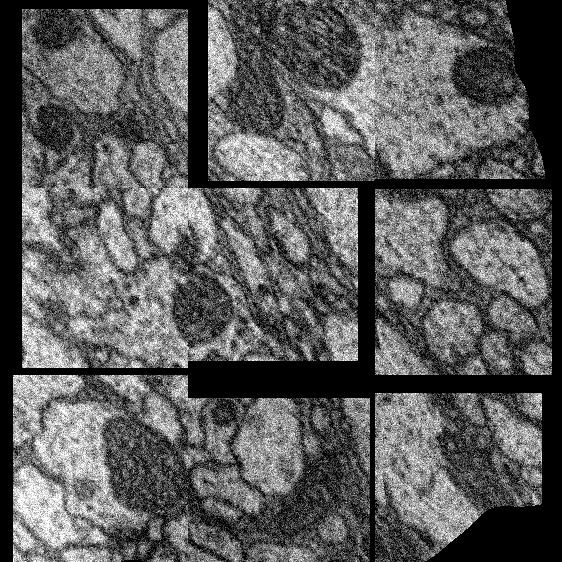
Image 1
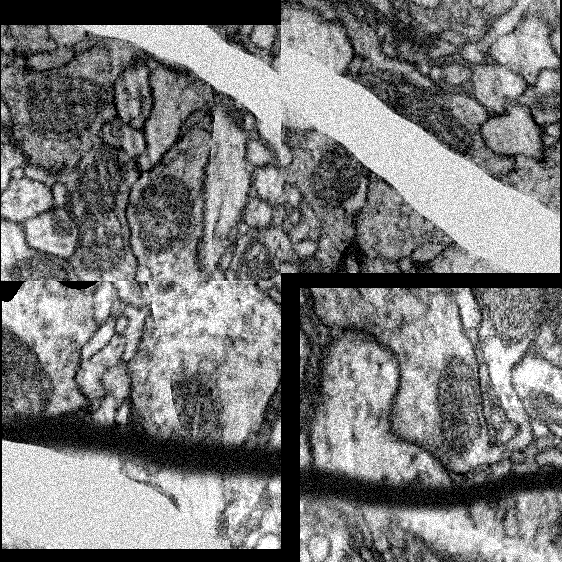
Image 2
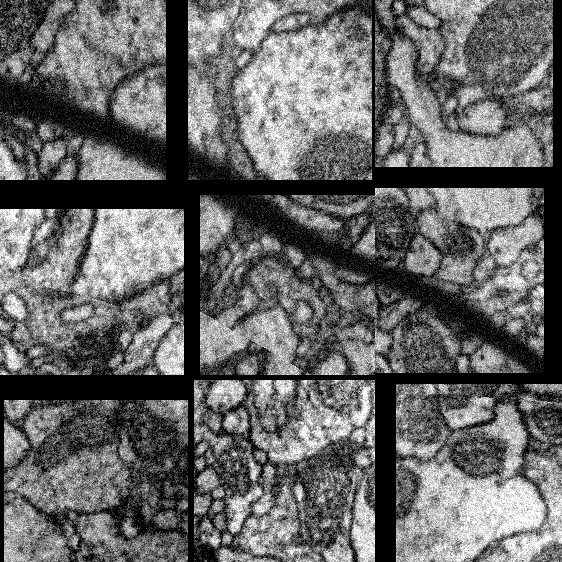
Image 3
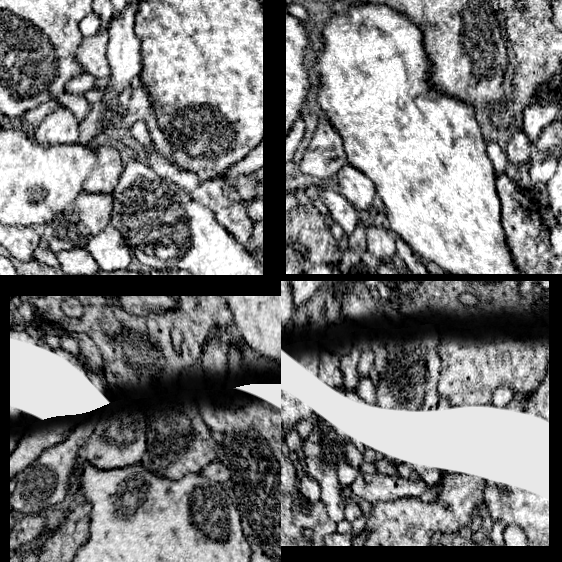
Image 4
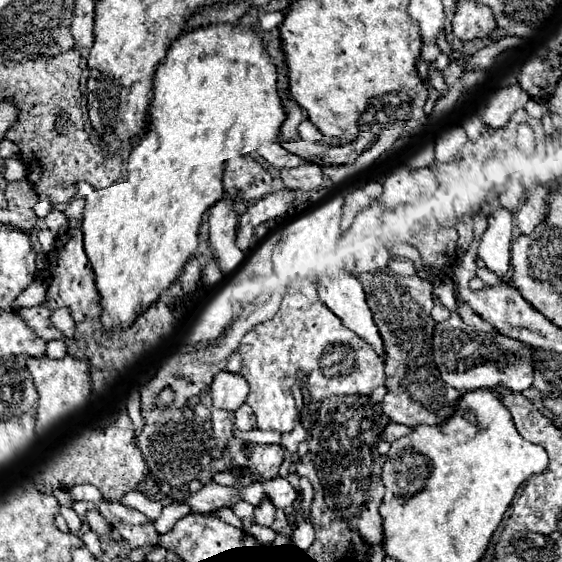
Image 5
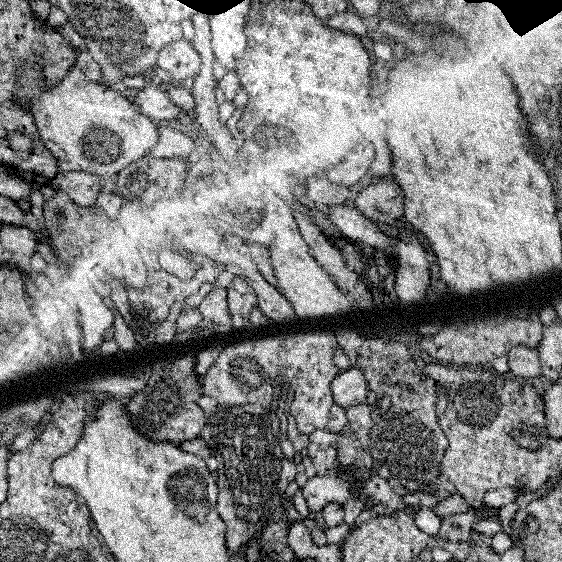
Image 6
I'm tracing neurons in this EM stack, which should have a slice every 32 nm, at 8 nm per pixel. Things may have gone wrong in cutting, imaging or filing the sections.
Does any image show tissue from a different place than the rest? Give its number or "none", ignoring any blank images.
1

